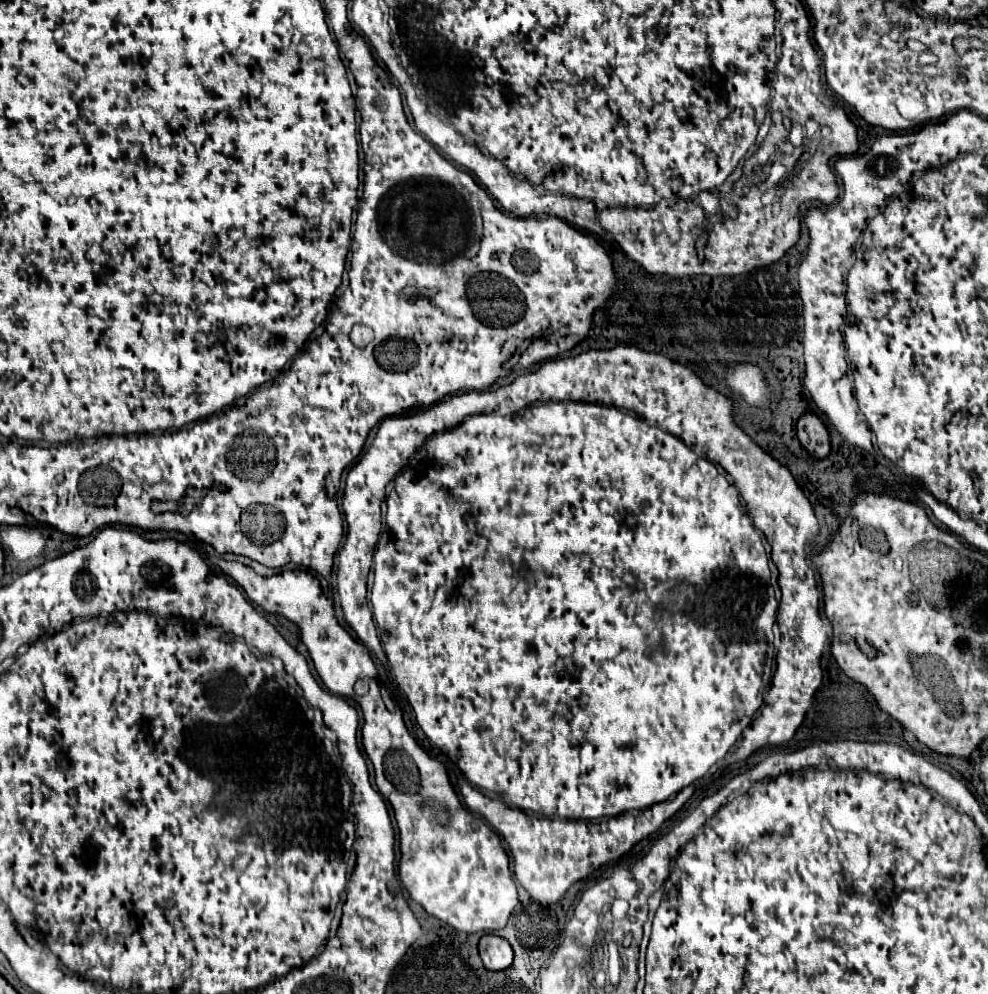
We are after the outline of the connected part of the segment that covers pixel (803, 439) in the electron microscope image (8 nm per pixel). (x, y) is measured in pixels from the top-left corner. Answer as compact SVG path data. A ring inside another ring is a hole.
M808 412L798 420L796 428L800 444L812 458L826 458L830 454L830 436L820 418Z

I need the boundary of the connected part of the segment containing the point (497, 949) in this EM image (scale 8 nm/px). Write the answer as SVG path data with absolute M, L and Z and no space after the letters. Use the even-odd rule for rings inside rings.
M488 934L480 938L480 958L488 970L506 970L512 964L512 948L504 938Z

